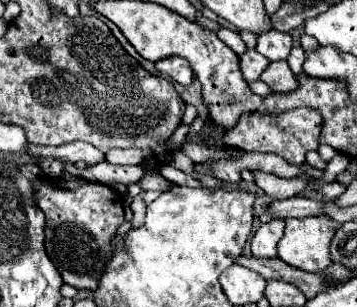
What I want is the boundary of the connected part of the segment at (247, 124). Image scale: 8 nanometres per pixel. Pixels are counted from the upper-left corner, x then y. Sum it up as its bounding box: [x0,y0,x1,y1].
[219,109,321,165]

